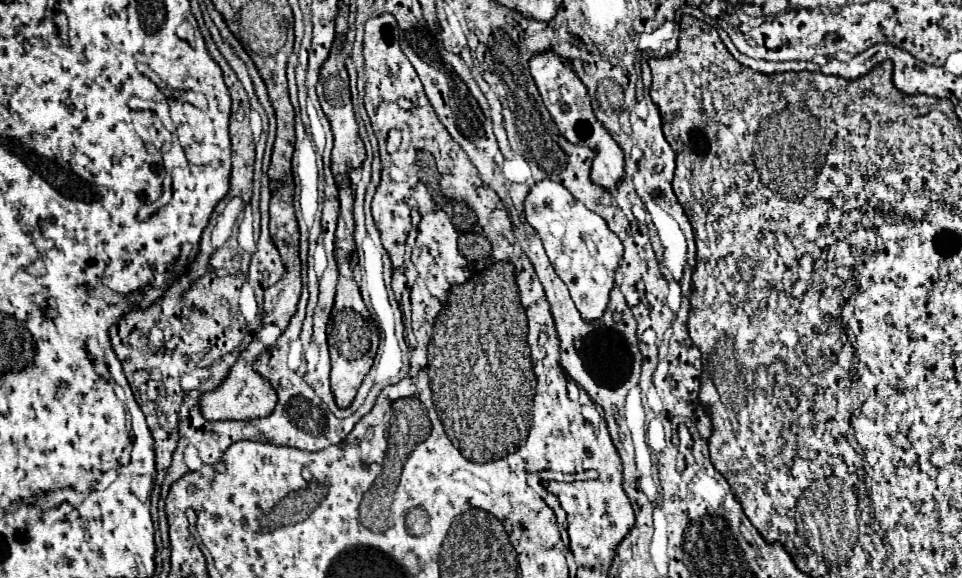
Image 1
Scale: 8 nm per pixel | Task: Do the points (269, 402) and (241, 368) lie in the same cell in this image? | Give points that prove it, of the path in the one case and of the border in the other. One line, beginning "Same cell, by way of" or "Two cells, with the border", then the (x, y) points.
Same cell, by way of (258, 385)

